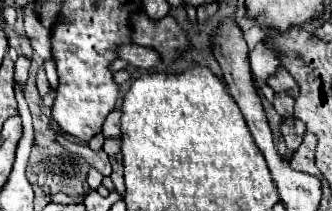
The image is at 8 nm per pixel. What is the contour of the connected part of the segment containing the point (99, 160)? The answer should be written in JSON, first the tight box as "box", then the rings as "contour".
{"box":[56,133,112,177],"contour":[[[56,133],[56,141],[66,147],[68,151],[72,151],[72,153],[78,153],[80,157],[84,157],[92,167],[96,167],[104,177],[108,177],[110,175],[110,171],[112,171],[112,167],[110,167],[110,161],[108,161],[108,155],[104,153],[104,151],[92,151],[88,145],[80,145],[80,143],[74,143],[74,141],[70,141],[68,137],[65,137],[61,133]]]}

